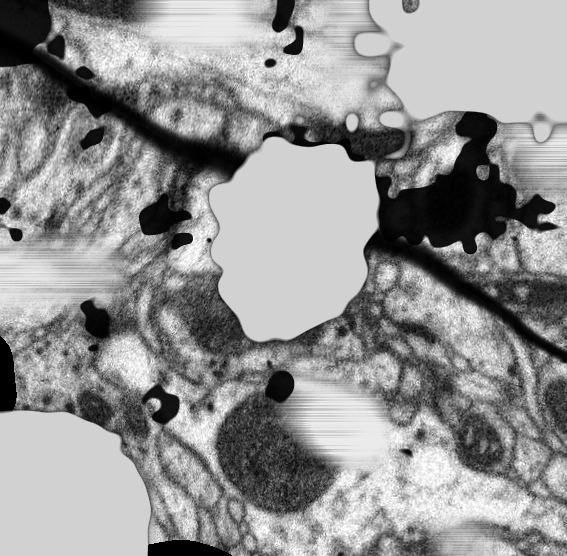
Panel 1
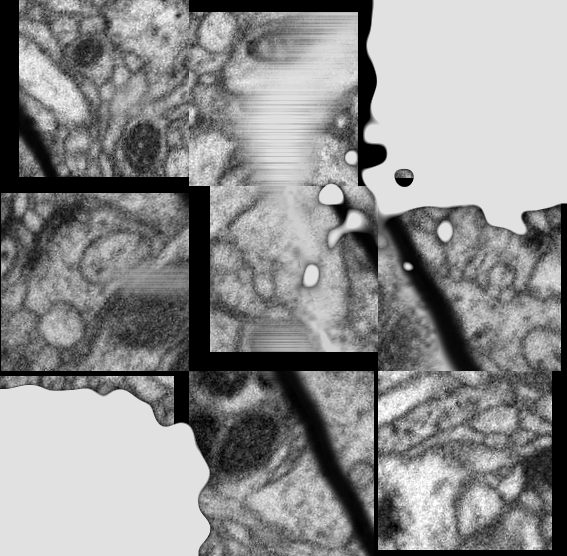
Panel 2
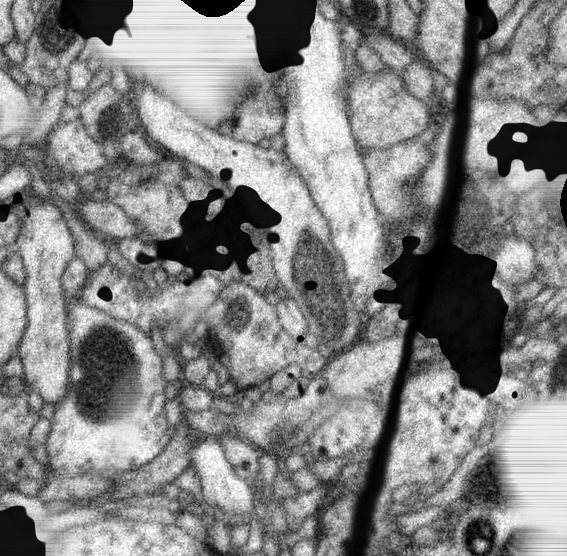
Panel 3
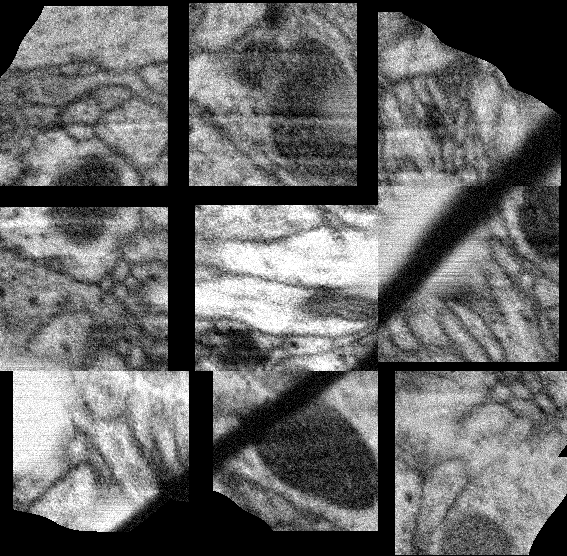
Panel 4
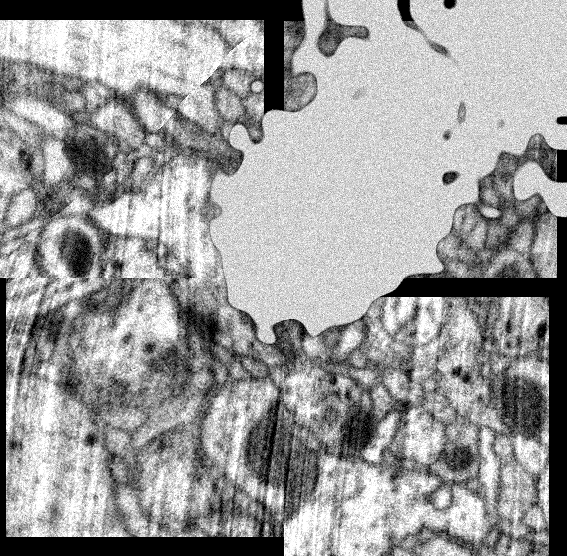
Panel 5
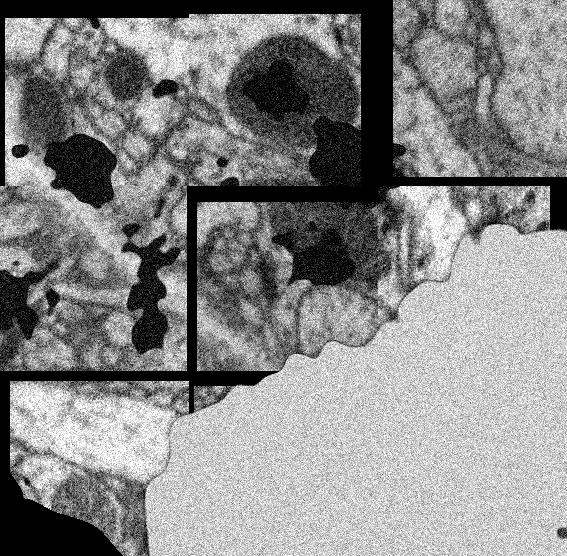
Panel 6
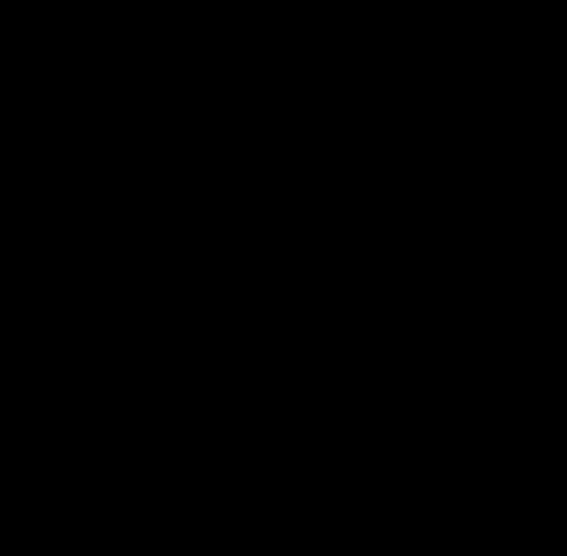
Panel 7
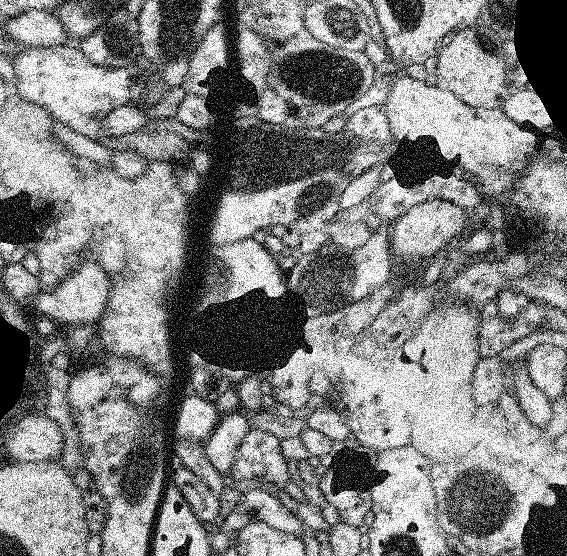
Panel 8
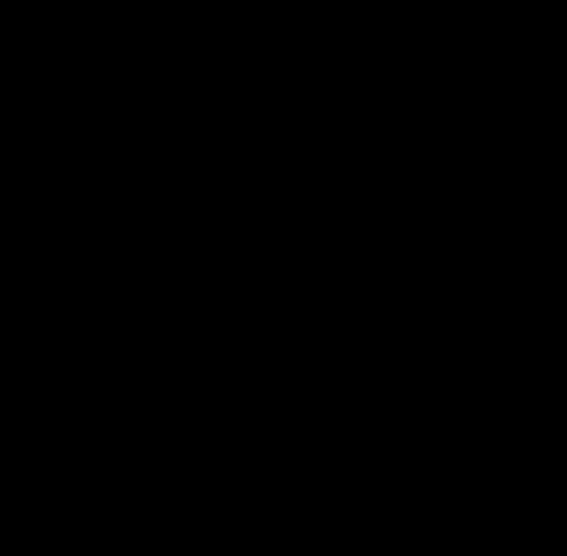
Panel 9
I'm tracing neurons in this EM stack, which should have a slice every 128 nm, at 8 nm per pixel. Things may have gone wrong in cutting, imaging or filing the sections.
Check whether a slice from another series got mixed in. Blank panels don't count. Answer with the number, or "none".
8

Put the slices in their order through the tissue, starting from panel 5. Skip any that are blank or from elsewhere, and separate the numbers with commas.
5, 6, 1, 4, 3, 2

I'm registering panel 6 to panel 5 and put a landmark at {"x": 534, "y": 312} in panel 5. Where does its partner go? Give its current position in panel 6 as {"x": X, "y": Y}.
{"x": 42, "y": 228}

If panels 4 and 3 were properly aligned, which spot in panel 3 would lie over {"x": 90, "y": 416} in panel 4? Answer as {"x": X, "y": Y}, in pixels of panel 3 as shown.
{"x": 81, "y": 109}

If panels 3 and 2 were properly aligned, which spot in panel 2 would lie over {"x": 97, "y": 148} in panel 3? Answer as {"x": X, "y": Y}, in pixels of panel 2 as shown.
{"x": 97, "y": 26}

